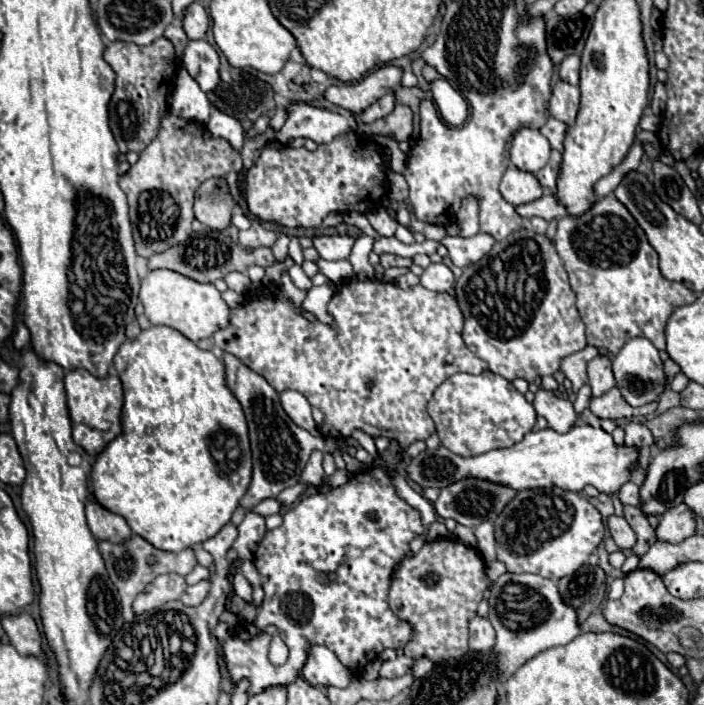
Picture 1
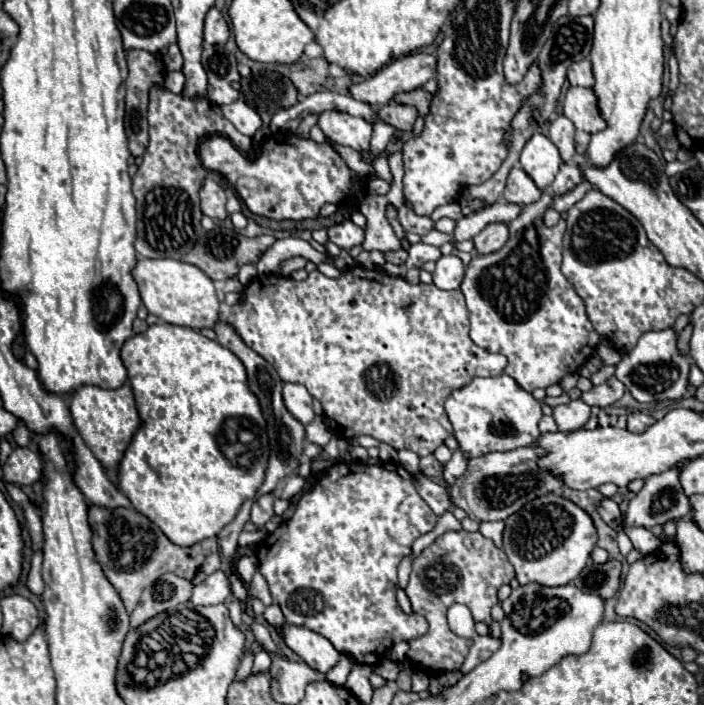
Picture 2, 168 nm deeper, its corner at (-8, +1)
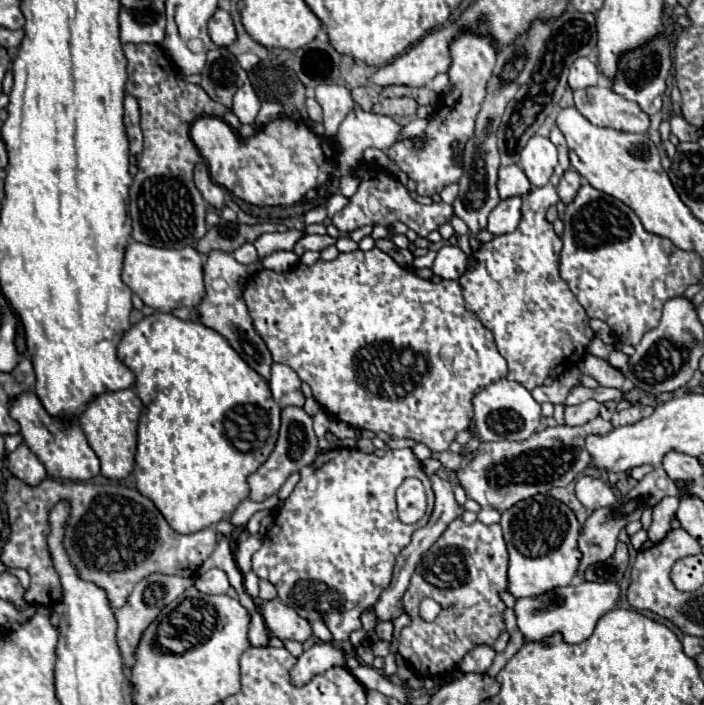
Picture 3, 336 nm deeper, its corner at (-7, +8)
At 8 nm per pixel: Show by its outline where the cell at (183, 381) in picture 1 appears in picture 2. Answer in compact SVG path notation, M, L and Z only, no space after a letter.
M157 322L153 326L149 326L145 332L131 336L123 348L121 348L121 360L129 372L129 382L135 394L135 402L137 402L137 410L139 410L140 426L137 434L133 436L121 466L119 466L119 488L121 492L127 494L127 498L131 500L133 508L141 514L145 514L153 524L157 524L165 536L179 544L179 546L193 546L205 538L215 538L239 512L241 504L245 500L251 500L255 496L255 492L261 488L263 480L265 480L265 470L267 470L267 460L269 460L269 442L265 442L265 418L261 414L261 406L257 402L257 396L249 390L247 384L247 374L245 374L245 366L241 366L241 360L225 346L221 346L215 340L209 340L207 336L203 336L201 332L193 330L193 328L185 328L185 326L175 326L175 324L165 324L165 322Z

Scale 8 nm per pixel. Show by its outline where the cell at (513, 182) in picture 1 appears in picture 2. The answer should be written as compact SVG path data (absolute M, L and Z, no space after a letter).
M513 168L507 176L507 186L503 192L503 198L507 202L525 206L525 204L533 204L537 202L541 196L541 190L535 186L535 182L521 170L521 168Z

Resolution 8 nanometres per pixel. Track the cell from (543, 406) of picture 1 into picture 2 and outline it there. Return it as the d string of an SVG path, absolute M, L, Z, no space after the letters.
M571 400L569 404L553 408L553 418L561 432L583 428L589 416L591 416L591 408L581 400Z

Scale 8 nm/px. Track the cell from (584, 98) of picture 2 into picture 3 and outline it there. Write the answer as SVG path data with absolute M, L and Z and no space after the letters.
M594 85L574 91L574 107L594 125L612 127L618 131L646 133L650 117L640 107L620 95L608 85Z

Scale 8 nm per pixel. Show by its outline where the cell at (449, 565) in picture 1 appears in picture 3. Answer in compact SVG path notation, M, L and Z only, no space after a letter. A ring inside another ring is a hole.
M454 519L440 539L422 555L410 579L402 601L412 623L400 631L398 651L420 677L438 677L456 669L460 659L476 645L494 645L504 631L502 611L506 605L498 593L508 587L508 551L500 525L484 525L480 521L466 525ZM432 597L442 605L440 615L428 623L420 617L420 601Z

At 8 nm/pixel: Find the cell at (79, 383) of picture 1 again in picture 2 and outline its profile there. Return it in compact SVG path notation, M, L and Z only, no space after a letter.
M123 384L117 390L103 390L97 386L83 386L79 388L73 396L73 408L71 408L71 416L75 422L75 428L79 430L81 438L85 440L85 444L89 446L89 450L95 454L95 458L111 470L119 468L119 462L135 434L135 430L139 428L139 414L135 408L135 400L133 400L133 392L129 384Z

